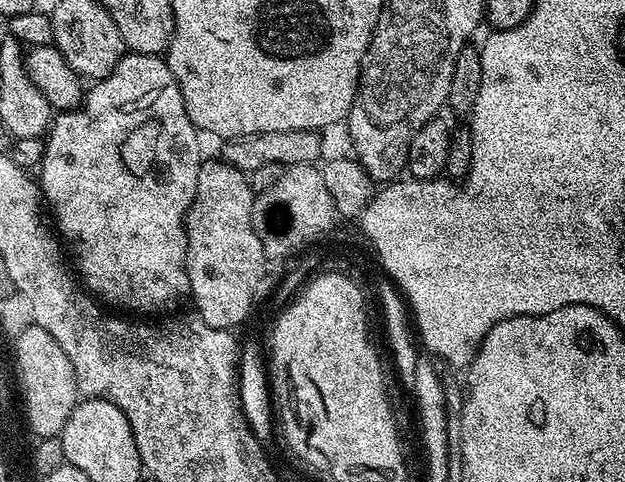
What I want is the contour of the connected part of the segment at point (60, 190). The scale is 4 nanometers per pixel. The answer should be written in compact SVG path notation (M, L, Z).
M129 52L122 56L121 61L115 66L115 70L111 75L96 81L90 88L93 89L90 92L88 89L84 93L81 103L76 108L62 111L58 115L61 117L58 120L56 117L49 125L49 130L44 137L41 150L39 191L47 208L53 211L53 216L57 219L58 229L56 228L56 231L62 237L65 235L71 243L78 244L81 247L77 252L78 269L76 268L76 271L79 273L79 276L79 271L81 271L82 277L80 276L80 279L83 281L84 287L98 301L104 302L106 305L114 304L117 307L114 309L124 310L129 314L157 312L160 308L165 308L168 304L175 303L181 295L186 295L189 292L189 275L185 265L187 242L189 239L185 233L185 214L189 211L191 202L195 198L199 170L203 163L201 144L197 141L199 130L191 122L191 118L185 109L183 94L171 74L171 70L166 66L164 59L160 55L144 56L138 52Z

